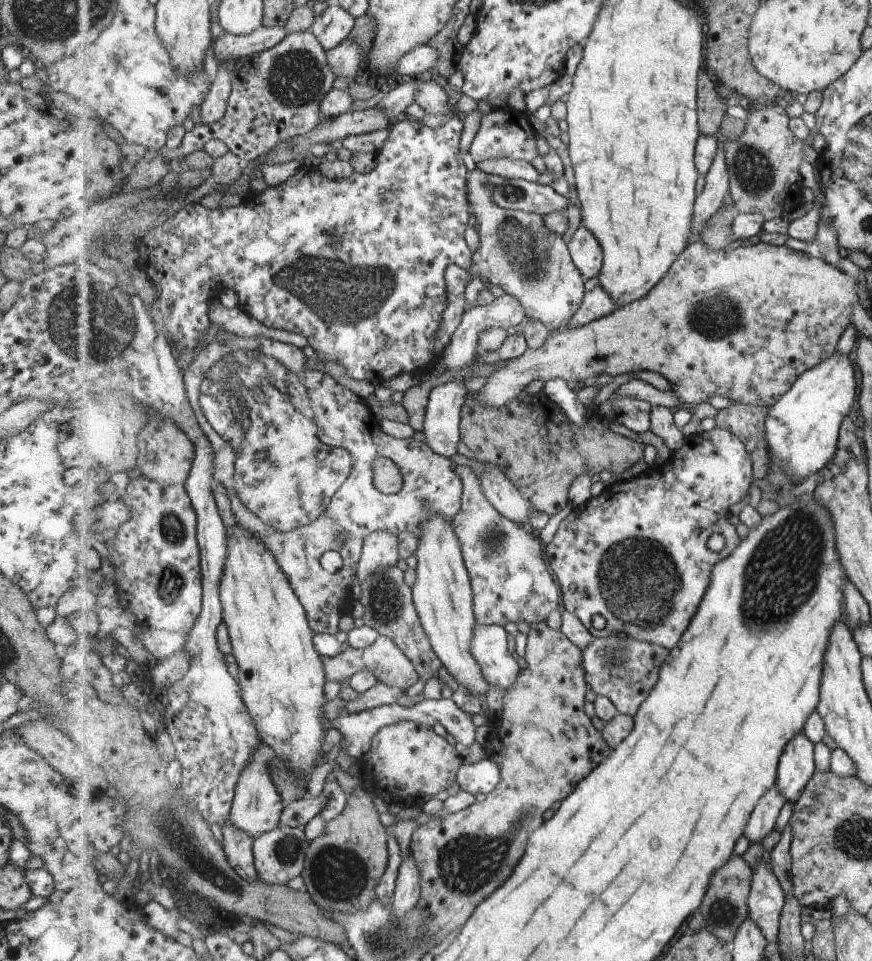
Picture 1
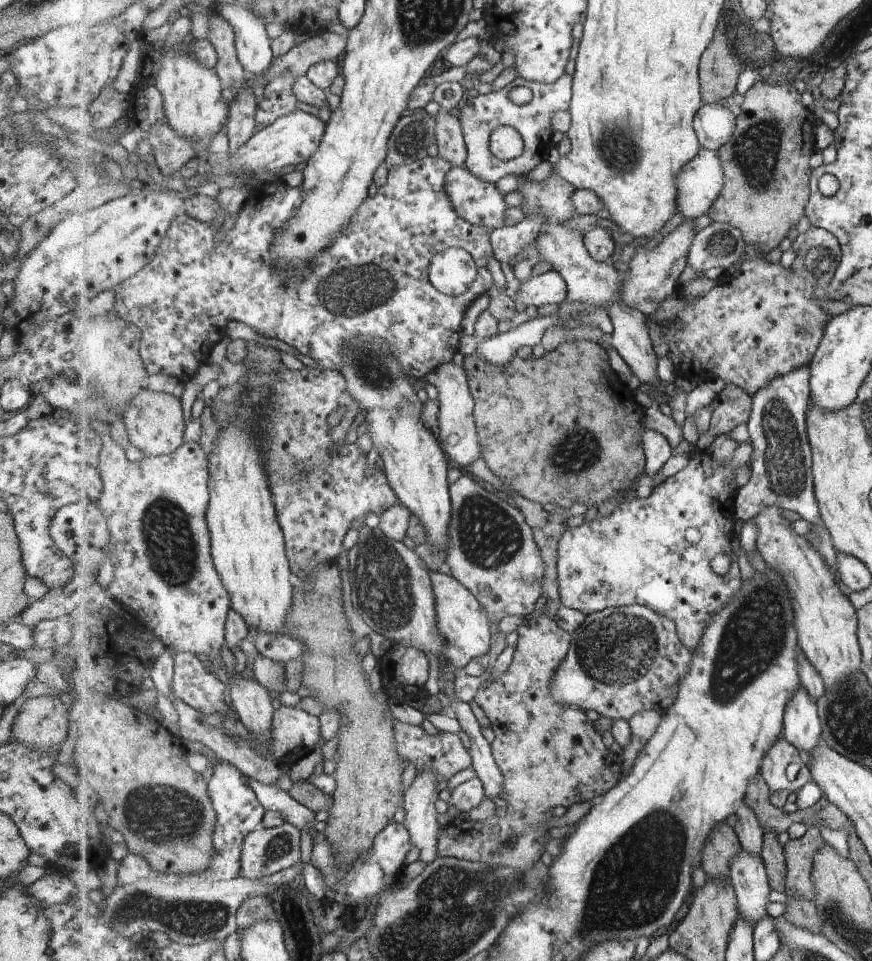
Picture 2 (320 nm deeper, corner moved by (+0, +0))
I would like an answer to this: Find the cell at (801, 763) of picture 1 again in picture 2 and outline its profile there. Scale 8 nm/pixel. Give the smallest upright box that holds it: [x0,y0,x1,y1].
[783,686,822,754]

